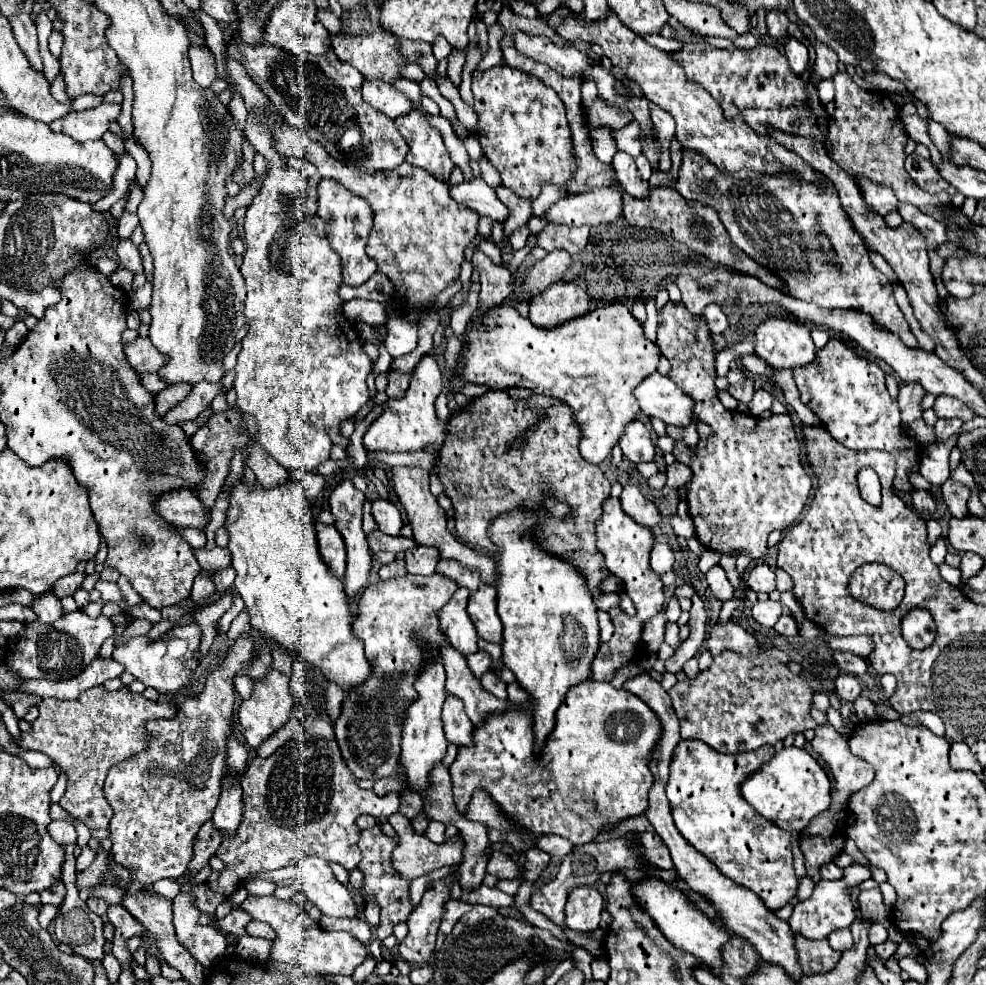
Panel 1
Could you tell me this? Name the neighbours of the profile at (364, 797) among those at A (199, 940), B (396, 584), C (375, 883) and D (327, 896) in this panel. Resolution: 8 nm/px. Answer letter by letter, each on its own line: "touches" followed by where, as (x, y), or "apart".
A: touches (194, 901)
B: touches (341, 754)
C: touches (359, 849)
D: touches (313, 855)

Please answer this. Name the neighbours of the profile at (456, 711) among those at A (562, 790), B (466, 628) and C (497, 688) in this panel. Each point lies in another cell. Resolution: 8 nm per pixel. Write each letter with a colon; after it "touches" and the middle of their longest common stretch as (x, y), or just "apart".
A: touches (472, 739)
B: apart
C: apart

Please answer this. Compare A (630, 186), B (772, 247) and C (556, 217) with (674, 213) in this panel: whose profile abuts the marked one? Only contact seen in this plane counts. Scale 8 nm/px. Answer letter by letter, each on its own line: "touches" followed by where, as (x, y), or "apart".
A: touches (635, 196)
B: touches (728, 234)
C: touches (622, 204)

